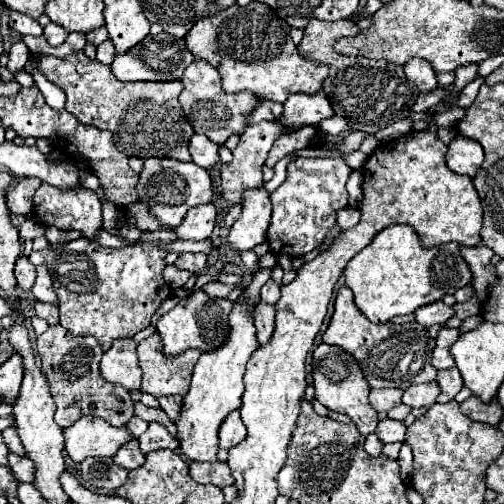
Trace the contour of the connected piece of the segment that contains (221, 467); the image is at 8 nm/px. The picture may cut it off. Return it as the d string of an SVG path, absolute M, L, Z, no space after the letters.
M191 462L189 464L189 474L199 484L213 484L213 486L219 486L219 488L233 484L231 470L225 462L213 462L213 464L209 464L209 462Z

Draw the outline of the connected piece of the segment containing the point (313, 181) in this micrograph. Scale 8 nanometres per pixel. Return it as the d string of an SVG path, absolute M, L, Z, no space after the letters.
M293 158L287 164L285 182L271 194L273 214L271 214L271 222L267 228L267 244L273 254L297 258L323 244L327 232L335 226L337 210L341 210L349 204L349 194L347 194L345 184L347 184L351 172L353 172L353 168L343 158Z

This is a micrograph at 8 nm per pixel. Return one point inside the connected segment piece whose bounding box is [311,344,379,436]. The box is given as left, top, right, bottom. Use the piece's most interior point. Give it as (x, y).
(339, 384)

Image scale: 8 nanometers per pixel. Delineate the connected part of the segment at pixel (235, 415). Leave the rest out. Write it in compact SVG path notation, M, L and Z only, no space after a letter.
M231 412L227 416L227 420L223 420L221 428L219 428L219 448L233 448L235 444L239 444L241 440L245 440L247 432L245 426L241 424L241 416L239 412Z

